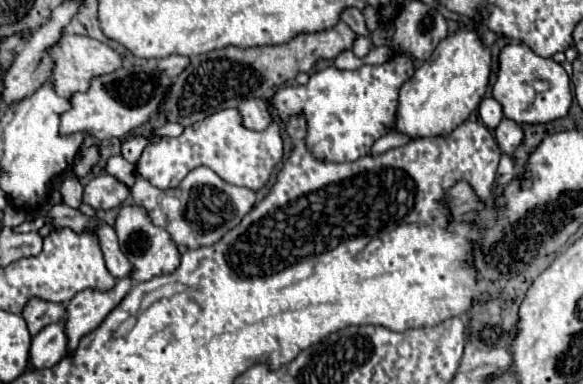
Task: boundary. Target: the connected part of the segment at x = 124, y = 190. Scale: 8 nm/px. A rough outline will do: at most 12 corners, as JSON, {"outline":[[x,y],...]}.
{"outline":[[109,173],[93,177],[83,203],[93,209],[119,207],[129,187]]}

